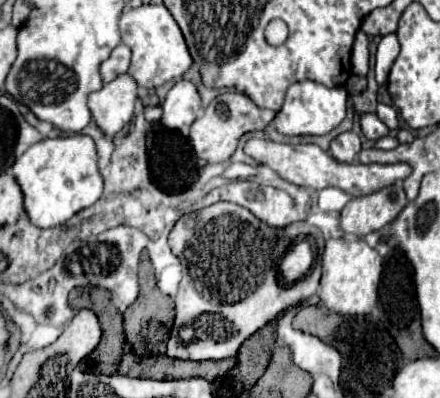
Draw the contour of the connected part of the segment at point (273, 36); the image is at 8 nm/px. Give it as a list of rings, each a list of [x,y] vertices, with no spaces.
[[[271,20],[269,26],[267,26],[267,32],[265,32],[265,38],[269,40],[269,44],[277,46],[277,44],[283,44],[287,40],[287,24],[283,20]]]

